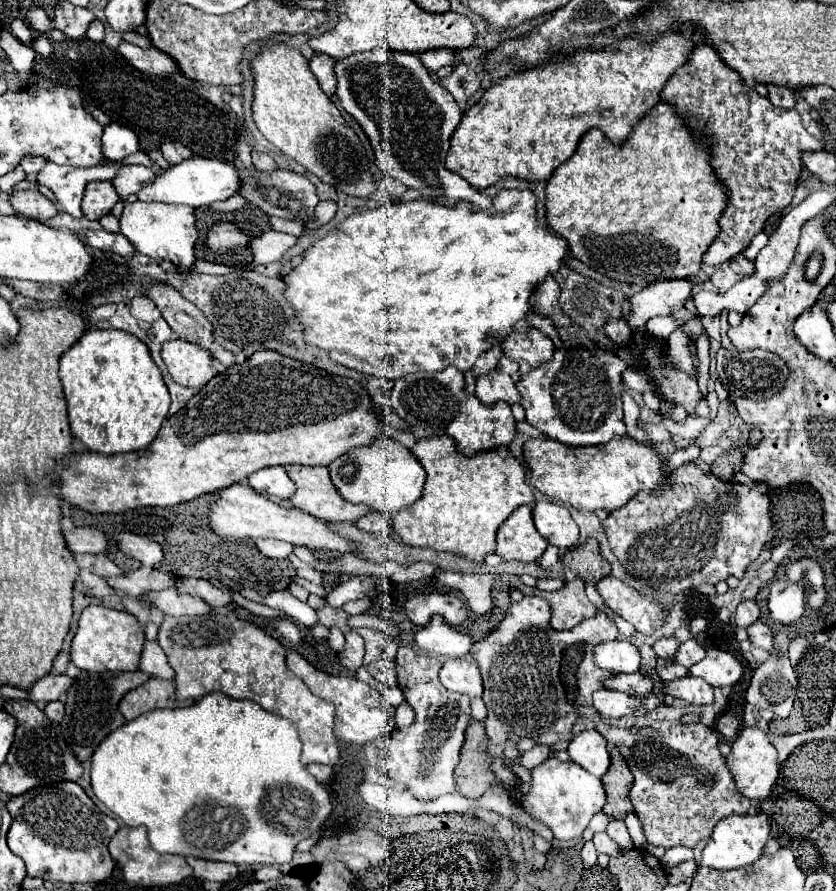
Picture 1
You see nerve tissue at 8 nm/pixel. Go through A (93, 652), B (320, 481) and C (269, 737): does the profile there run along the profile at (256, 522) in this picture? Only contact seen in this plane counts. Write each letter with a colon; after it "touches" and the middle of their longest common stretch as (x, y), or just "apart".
A: apart
B: touches (311, 514)
C: apart

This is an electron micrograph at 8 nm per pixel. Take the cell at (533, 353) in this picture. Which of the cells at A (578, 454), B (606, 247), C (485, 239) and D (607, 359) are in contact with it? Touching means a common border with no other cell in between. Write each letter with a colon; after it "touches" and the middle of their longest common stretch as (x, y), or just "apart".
A: apart
B: apart
C: touches (505, 336)
D: touches (540, 363)

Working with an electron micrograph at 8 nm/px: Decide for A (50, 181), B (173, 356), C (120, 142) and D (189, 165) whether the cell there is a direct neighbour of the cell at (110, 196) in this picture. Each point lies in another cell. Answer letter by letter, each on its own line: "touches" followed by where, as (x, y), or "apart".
A: touches (84, 189)
B: apart
C: apart
D: apart

